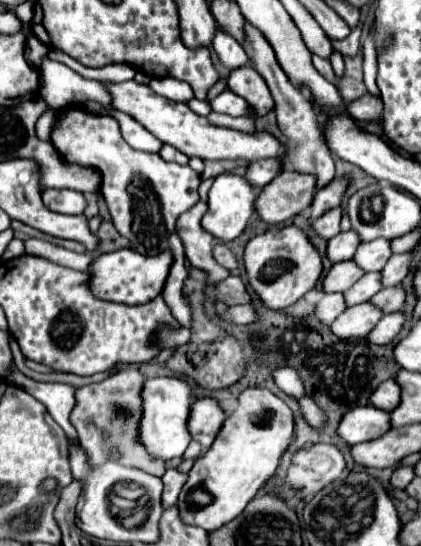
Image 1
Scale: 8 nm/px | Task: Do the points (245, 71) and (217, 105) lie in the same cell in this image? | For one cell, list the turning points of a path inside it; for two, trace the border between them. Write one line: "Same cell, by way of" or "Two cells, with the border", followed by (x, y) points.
Two cells, with the border (228, 89), (246, 99), (250, 108), (255, 112), (254, 116)

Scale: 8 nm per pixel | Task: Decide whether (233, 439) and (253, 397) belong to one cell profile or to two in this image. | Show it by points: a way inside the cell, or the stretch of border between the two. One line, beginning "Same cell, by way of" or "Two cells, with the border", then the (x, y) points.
Same cell, by way of (243, 419)

